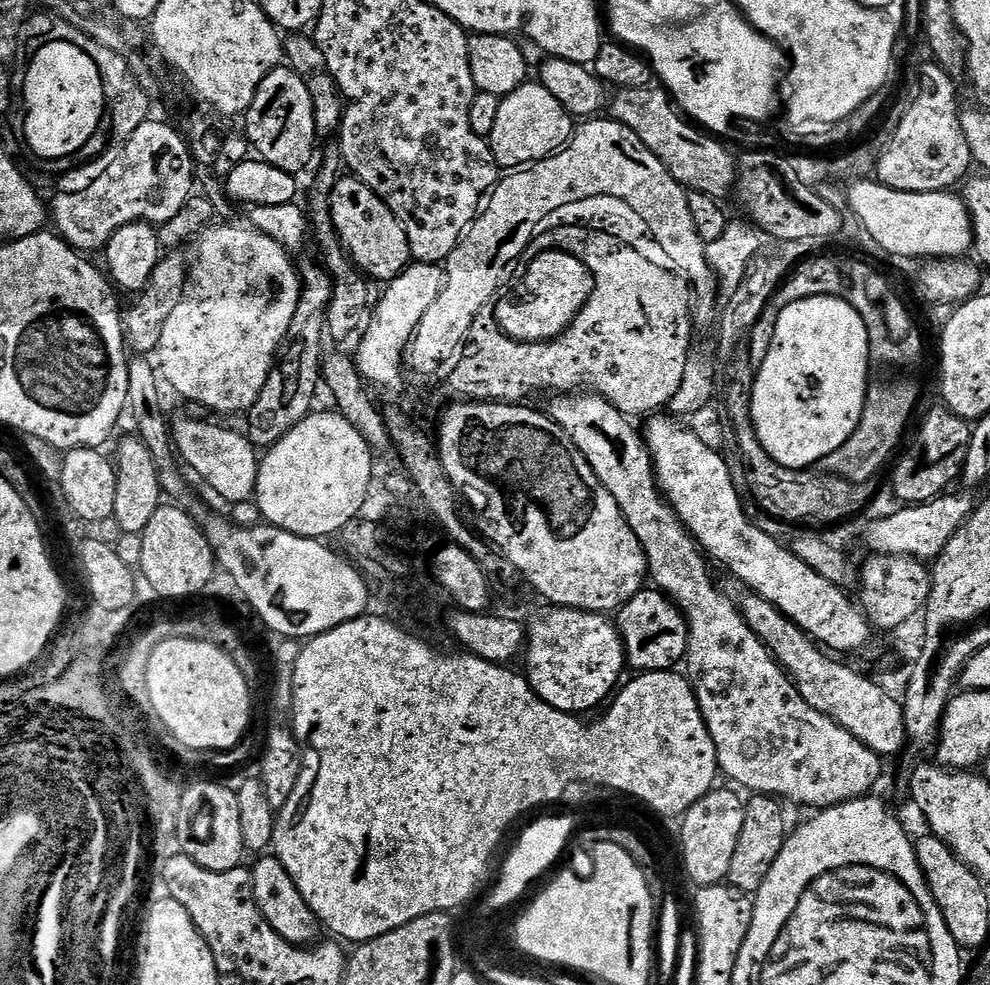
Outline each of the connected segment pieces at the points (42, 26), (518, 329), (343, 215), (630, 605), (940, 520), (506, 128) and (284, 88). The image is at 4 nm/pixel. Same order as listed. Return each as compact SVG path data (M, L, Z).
M43 14L44 16L27 17L26 22L21 23L18 44L21 49L35 50L41 48L44 44L50 42L70 42L74 46L78 46L86 54L90 54L90 58L94 62L94 66L98 66L98 74L104 83L104 103L106 105L106 116L110 121L112 119L112 132L117 136L120 142L128 140L130 134L134 134L134 130L138 130L138 126L142 126L150 119L151 109L154 104L148 100L145 91L138 86L137 79L131 73L127 60L120 53L115 53L107 46L102 46L78 27L71 25L70 22L64 21L55 14Z
M559 248L543 249L538 258L521 275L515 287L518 294L515 300L501 297L495 303L496 324L506 335L518 341L540 343L544 340L552 340L554 337L560 336L572 324L574 318L581 312L582 306L589 300L595 285L596 283L593 280L593 275L590 274L589 268L576 255L571 255Z
M341 175L330 198L333 224L351 262L365 277L387 282L398 278L413 263L410 242L402 222L394 218L390 206L370 190L357 176Z
M645 586L641 588L630 602L626 602L615 613L614 623L620 632L620 637L624 643L624 659L629 669L637 668L637 673L645 672L666 672L677 667L685 659L687 654L688 623L680 612L680 607L671 598L664 595L655 586Z
M952 495L938 496L926 504L900 506L897 512L874 521L864 536L869 553L877 556L912 556L921 562L935 561L946 542L950 542L952 535L968 521L974 507L974 500L970 497Z
M525 82L518 90L514 90L509 96L501 99L498 106L498 118L494 121L494 130L490 137L492 153L496 163L504 170L519 170L525 166L531 166L538 160L545 160L546 157L559 152L574 135L574 117L567 112L539 82Z
M281 64L262 80L253 102L244 113L244 119L244 134L248 137L249 145L268 164L298 176L309 166L313 158L313 162L315 161L318 137L312 96L307 79L289 65Z

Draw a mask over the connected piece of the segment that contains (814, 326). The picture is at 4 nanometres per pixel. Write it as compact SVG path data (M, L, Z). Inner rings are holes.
M819 296L818 298L795 300L792 305L786 306L780 313L779 327L774 332L774 338L770 344L766 360L762 362L760 368L756 369L752 398L753 424L766 453L770 454L775 462L784 467L808 470L813 467L811 464L819 465L830 454L834 454L834 450L838 450L838 446L842 446L846 442L846 438L850 438L850 434L854 434L854 430L862 418L862 410L868 397L868 385L870 383L870 375L868 376L868 364L870 365L868 333L870 328L862 315L861 309L857 305L856 309L854 305L847 304L846 301L847 299L839 296Z

